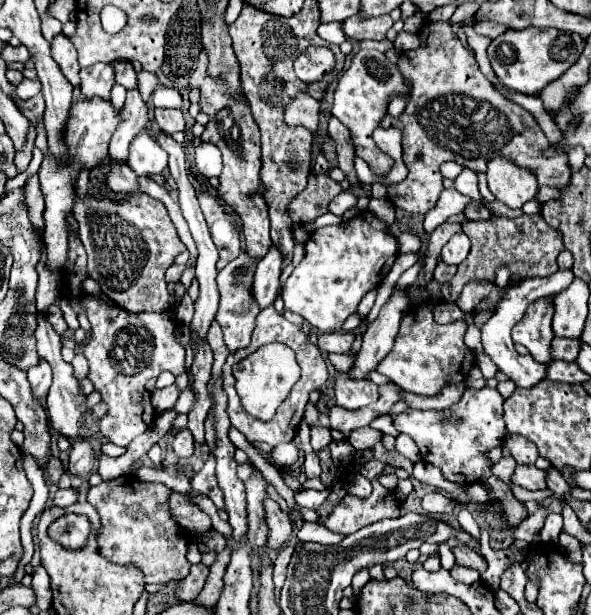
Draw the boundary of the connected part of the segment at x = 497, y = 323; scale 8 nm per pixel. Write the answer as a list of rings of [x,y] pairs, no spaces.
[[[558,270],[546,278],[524,278],[524,284],[516,284],[516,288],[512,288],[512,292],[508,292],[508,296],[504,296],[504,300],[500,302],[500,308],[496,308],[494,316],[484,324],[484,328],[482,328],[484,352],[496,362],[498,370],[502,370],[516,386],[520,386],[520,388],[536,386],[540,380],[546,378],[546,366],[536,362],[530,354],[520,356],[514,350],[514,342],[510,338],[514,324],[524,316],[524,310],[528,308],[530,302],[534,302],[536,298],[542,298],[542,296],[550,296],[550,294],[554,296],[556,292],[562,292],[564,288],[568,288],[568,284],[572,284],[572,280],[574,280],[572,270]]]

